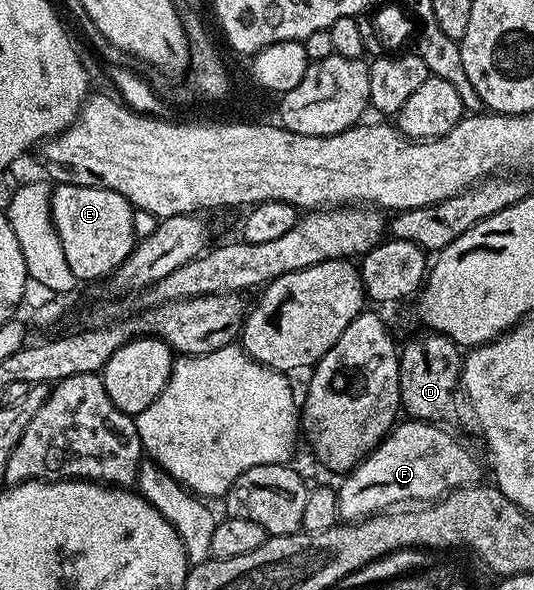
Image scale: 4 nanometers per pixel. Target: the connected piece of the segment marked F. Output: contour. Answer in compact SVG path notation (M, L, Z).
M402 422L393 425L376 448L343 475L344 483L338 486L341 519L370 518L405 504L432 504L453 490L481 481L479 460L448 428L434 422Z

